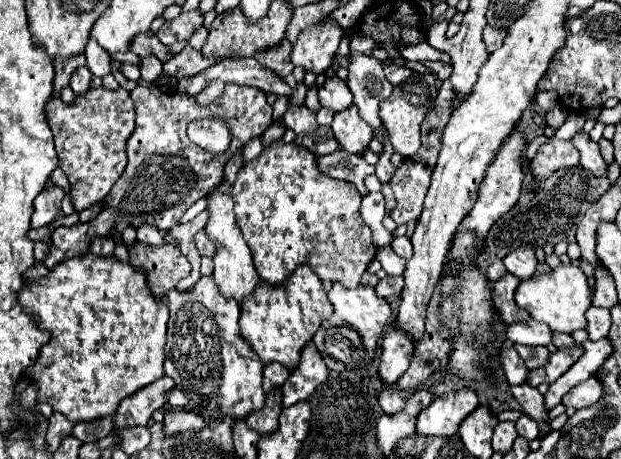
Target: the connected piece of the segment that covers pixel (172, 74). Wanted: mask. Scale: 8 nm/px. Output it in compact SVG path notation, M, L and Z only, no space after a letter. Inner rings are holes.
M185 47L181 53L177 53L177 57L173 57L171 61L167 61L163 65L163 73L161 73L161 81L155 85L171 85L173 81L181 81L187 77L193 77L197 73L201 73L203 69L207 69L209 65L213 65L217 61L209 61L205 59L199 51Z

